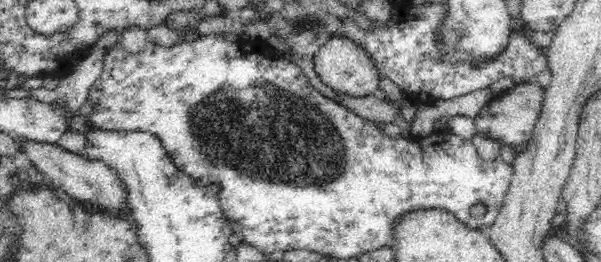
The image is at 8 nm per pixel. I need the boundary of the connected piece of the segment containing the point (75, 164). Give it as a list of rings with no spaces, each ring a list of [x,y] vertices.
[[[16,138],[21,152],[31,160],[31,164],[43,175],[48,174],[55,189],[64,191],[74,201],[91,201],[92,206],[107,208],[108,212],[126,212],[126,189],[117,172],[102,161],[90,160],[73,152],[65,151],[60,145],[39,143],[26,138]]]

